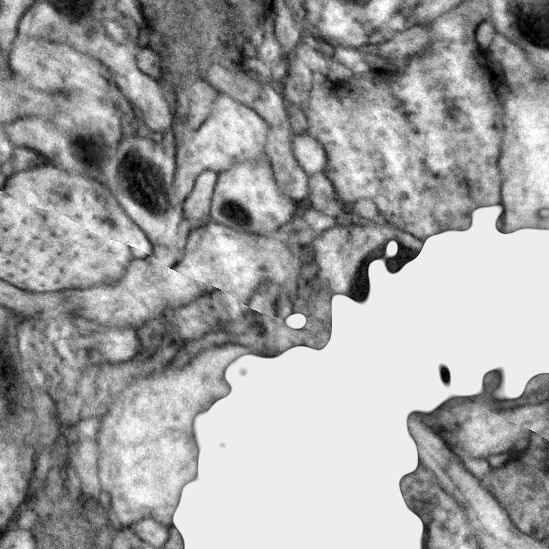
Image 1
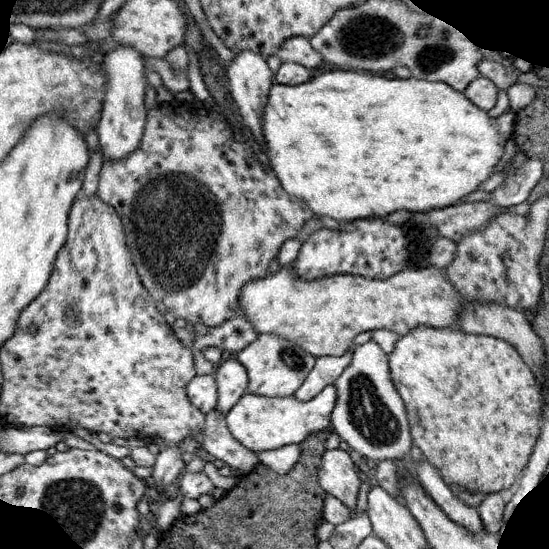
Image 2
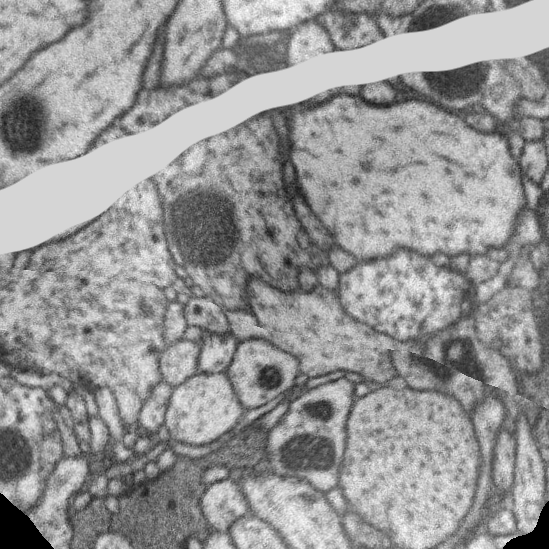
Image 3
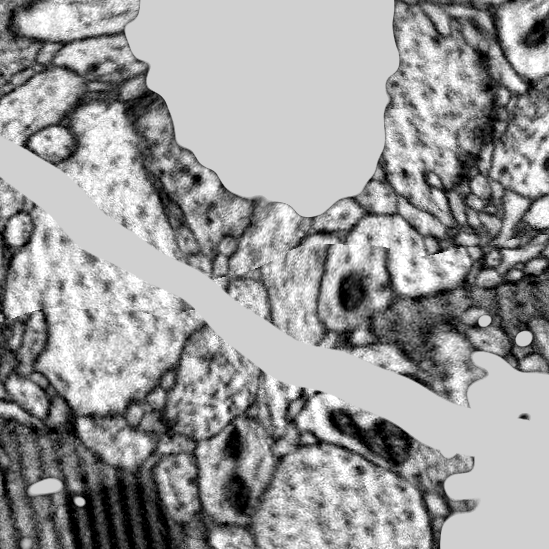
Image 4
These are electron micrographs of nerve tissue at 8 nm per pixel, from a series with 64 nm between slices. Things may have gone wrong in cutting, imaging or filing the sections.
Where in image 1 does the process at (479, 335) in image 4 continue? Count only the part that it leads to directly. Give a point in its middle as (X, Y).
(146, 95)

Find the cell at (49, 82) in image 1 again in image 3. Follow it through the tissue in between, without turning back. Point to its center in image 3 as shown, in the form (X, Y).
(258, 543)

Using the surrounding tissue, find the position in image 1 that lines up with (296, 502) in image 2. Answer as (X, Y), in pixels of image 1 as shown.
(184, 58)

